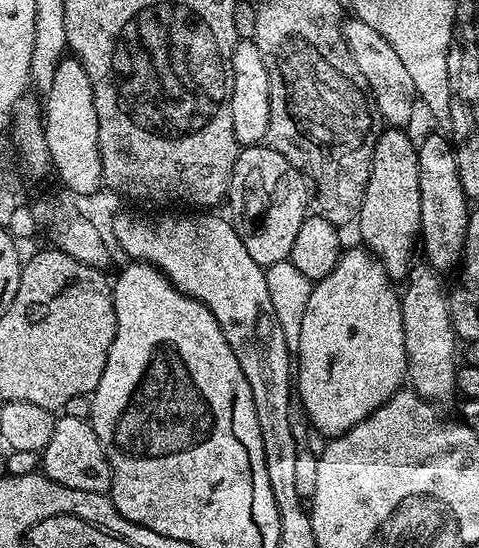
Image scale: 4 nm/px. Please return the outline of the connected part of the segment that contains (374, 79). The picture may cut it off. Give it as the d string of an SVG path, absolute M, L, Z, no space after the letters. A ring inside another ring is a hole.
M355 17L345 22L344 40L350 49L350 57L354 57L354 65L358 65L358 73L366 77L370 93L378 105L381 120L388 127L407 128L407 123L411 121L416 107L418 108L418 96L406 65L402 65L398 53L394 53L394 45L390 45L390 41L386 41L386 37L378 33L378 29Z

